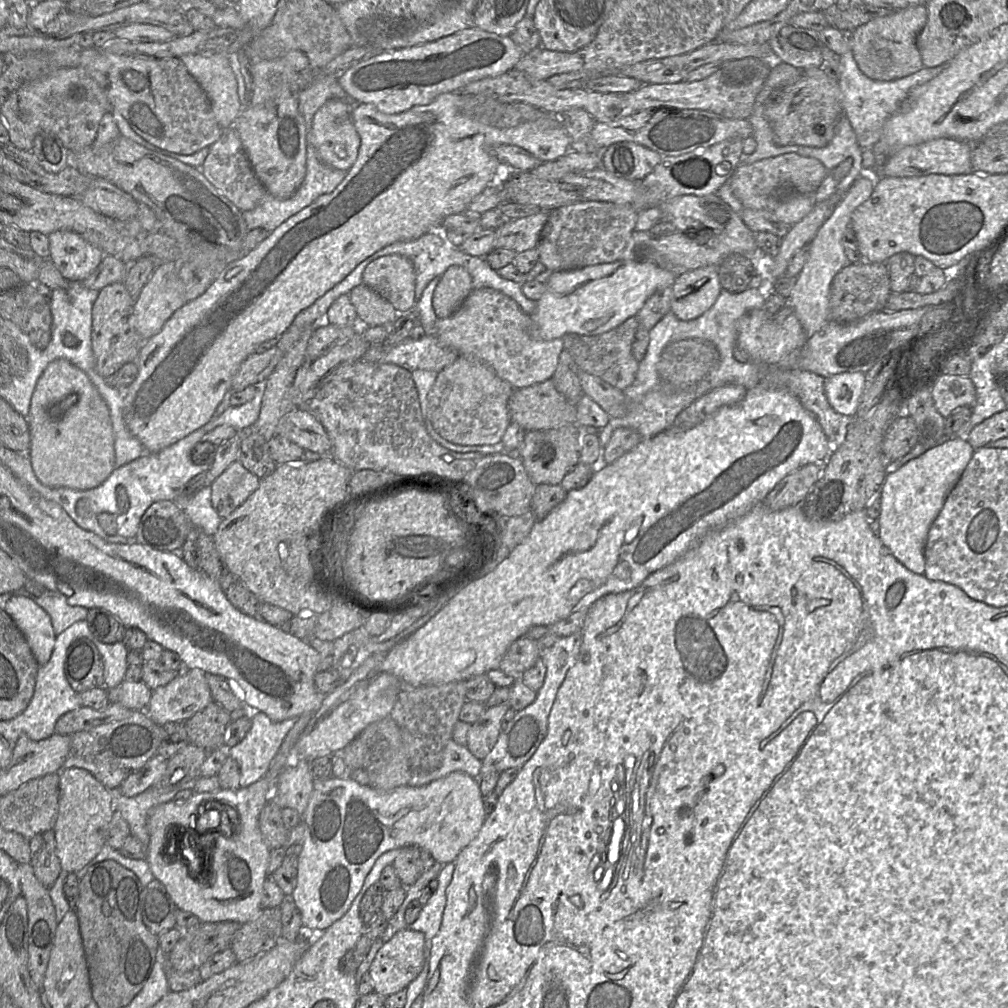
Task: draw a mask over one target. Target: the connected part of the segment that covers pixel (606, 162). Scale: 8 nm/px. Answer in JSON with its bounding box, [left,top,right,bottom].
[601,142,662,182]

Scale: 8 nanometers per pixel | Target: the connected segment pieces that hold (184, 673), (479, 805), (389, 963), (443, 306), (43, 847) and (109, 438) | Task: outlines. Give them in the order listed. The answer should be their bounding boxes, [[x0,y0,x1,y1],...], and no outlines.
[[146,669,212,726],[290,771,487,934],[368,927,425,997],[433,265,472,318],[29,829,61,889],[28,359,117,490]]

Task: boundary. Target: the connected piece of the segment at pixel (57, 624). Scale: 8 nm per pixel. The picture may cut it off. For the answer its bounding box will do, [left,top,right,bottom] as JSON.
[19,588,89,635]

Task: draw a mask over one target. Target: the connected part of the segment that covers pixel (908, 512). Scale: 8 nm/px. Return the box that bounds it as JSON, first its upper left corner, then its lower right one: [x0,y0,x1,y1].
[879,437,974,575]

